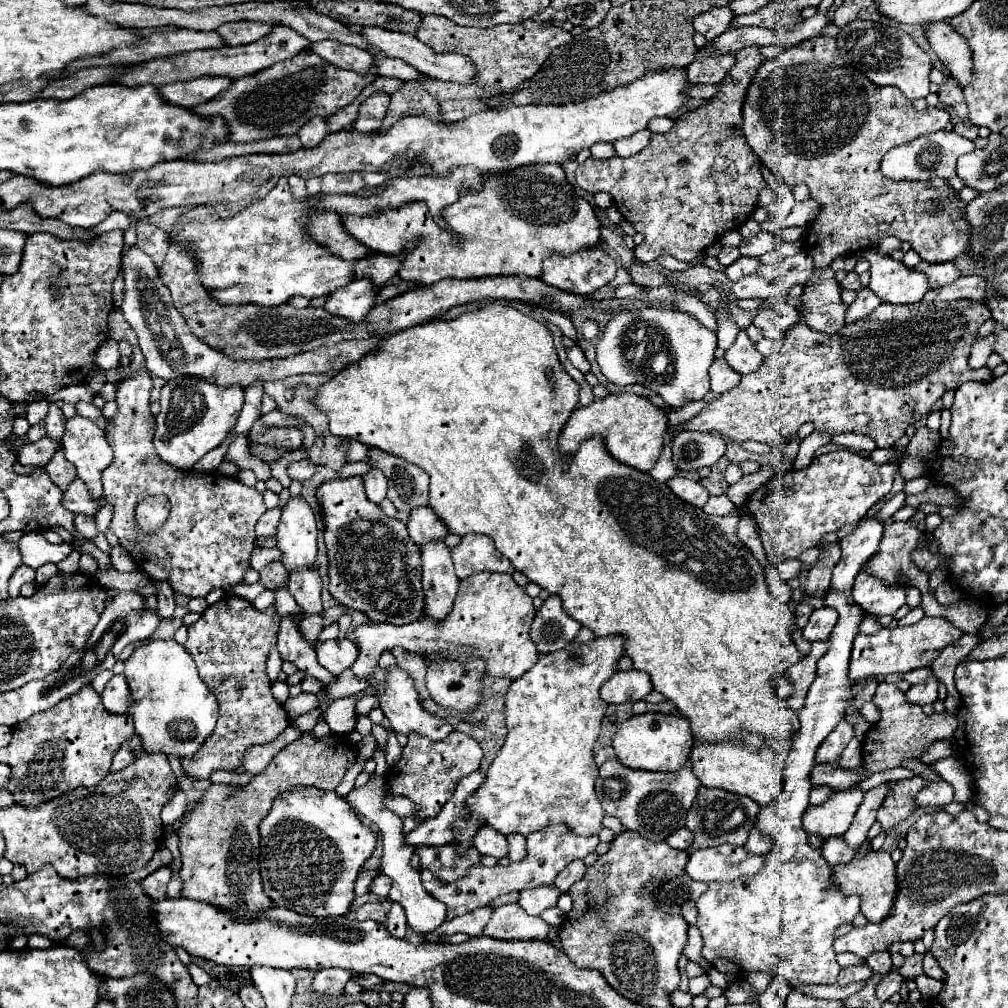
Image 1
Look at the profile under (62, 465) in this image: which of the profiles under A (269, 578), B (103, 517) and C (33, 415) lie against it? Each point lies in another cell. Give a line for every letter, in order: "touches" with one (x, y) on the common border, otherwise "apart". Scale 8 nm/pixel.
A: apart
B: apart
C: apart

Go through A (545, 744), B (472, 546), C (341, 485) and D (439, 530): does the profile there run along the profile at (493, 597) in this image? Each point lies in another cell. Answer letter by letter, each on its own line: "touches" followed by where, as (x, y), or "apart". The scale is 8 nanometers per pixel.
A: touches (526, 670)
B: touches (486, 570)
C: touches (395, 623)
D: apart

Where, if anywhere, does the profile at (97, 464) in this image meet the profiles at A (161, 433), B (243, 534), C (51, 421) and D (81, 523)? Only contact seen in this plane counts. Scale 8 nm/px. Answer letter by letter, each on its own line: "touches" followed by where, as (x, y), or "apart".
A: apart
B: touches (108, 466)
C: touches (64, 433)
D: apart

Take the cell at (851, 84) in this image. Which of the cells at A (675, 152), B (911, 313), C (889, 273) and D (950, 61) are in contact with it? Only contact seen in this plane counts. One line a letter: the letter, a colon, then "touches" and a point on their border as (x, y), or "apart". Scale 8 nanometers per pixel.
A: touches (742, 116)
B: touches (820, 330)
C: touches (866, 249)
D: apart

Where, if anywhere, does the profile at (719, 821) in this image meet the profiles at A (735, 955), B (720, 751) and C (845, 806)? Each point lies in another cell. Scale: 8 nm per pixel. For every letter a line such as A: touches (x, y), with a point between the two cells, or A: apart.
A: touches (756, 816)
B: touches (734, 793)
C: apart

